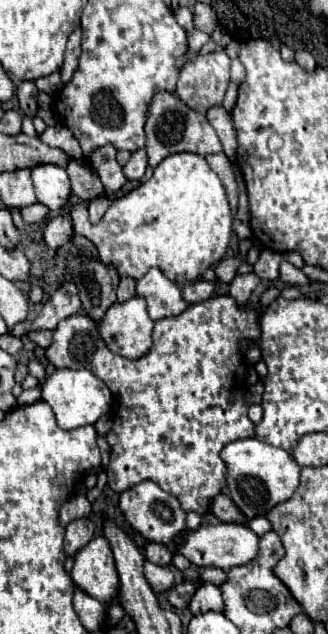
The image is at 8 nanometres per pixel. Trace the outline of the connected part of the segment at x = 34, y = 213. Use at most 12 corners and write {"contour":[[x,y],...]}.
{"contour":[[43,204],[21,210],[25,224],[43,222],[49,210]]}

